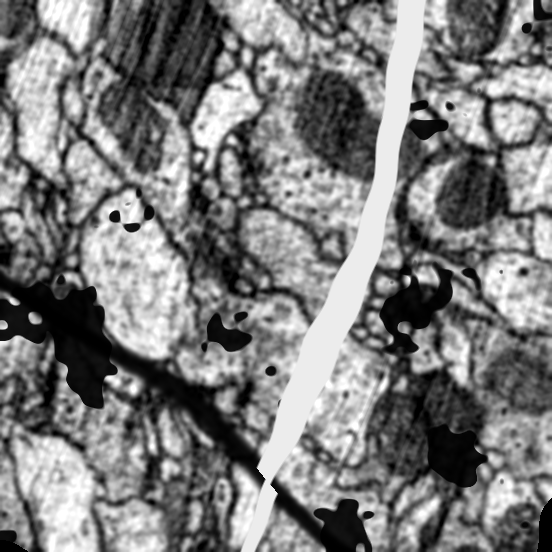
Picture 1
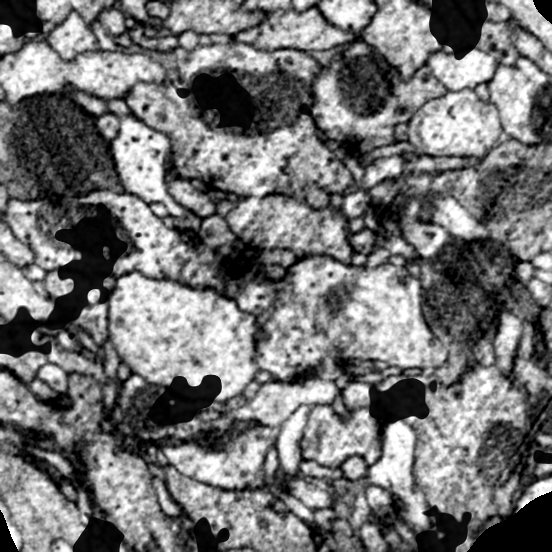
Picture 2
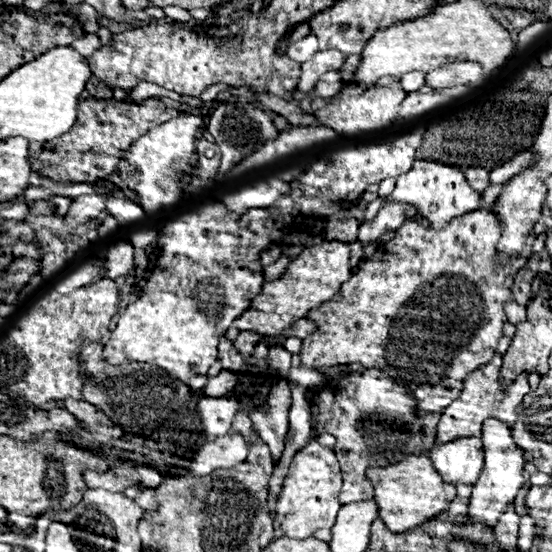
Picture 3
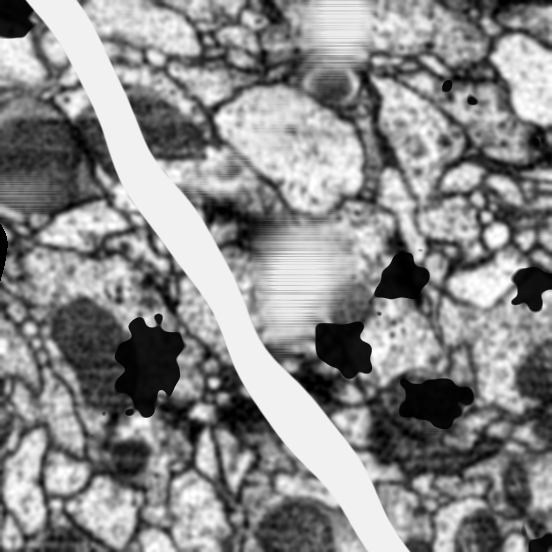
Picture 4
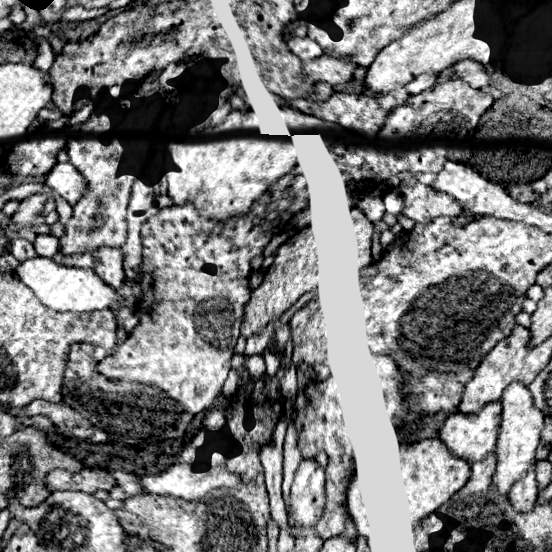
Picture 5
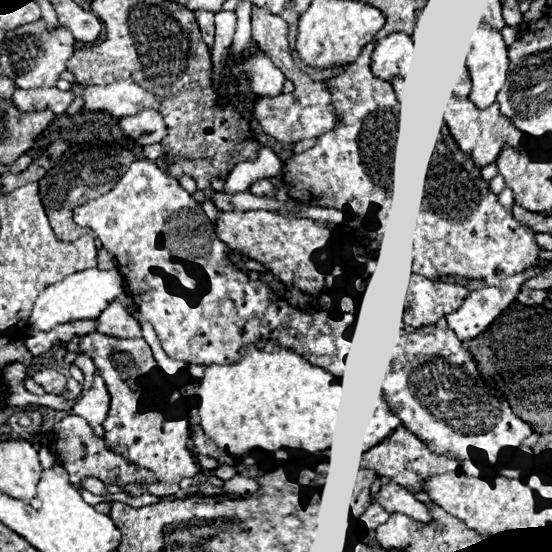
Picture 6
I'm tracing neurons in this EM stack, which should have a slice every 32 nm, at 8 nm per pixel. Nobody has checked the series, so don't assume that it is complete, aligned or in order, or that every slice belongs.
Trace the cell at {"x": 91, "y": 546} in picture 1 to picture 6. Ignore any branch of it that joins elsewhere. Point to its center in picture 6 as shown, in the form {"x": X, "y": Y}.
{"x": 73, "y": 536}

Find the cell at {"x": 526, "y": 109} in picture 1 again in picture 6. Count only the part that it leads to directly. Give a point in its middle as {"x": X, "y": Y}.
{"x": 395, "y": 54}

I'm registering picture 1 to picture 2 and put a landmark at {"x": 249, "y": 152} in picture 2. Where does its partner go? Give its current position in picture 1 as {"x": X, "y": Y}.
{"x": 308, "y": 174}

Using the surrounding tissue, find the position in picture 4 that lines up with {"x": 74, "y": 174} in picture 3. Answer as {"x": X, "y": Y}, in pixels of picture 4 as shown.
{"x": 513, "y": 156}

